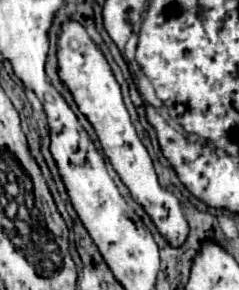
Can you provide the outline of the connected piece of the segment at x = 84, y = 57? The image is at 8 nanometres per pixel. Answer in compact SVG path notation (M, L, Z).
M66 21L62 25L62 35L58 39L58 73L60 73L62 83L70 89L74 101L78 103L78 109L92 123L106 157L110 159L114 171L120 175L124 185L130 189L132 199L144 207L144 211L156 223L158 231L174 247L182 245L188 235L188 223L184 219L180 201L172 193L168 193L166 189L160 187L152 159L130 121L128 109L122 101L120 85L116 81L106 57L96 47L96 43L88 37L86 29L76 21Z

